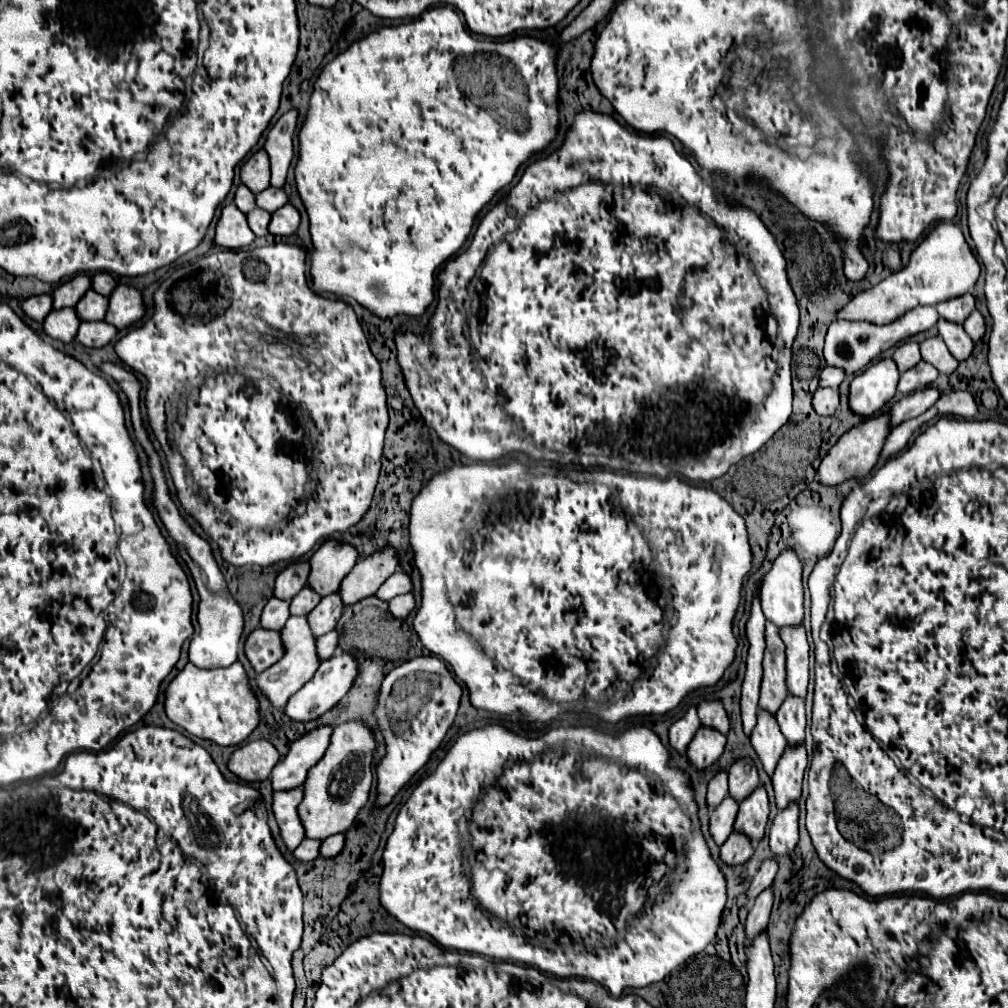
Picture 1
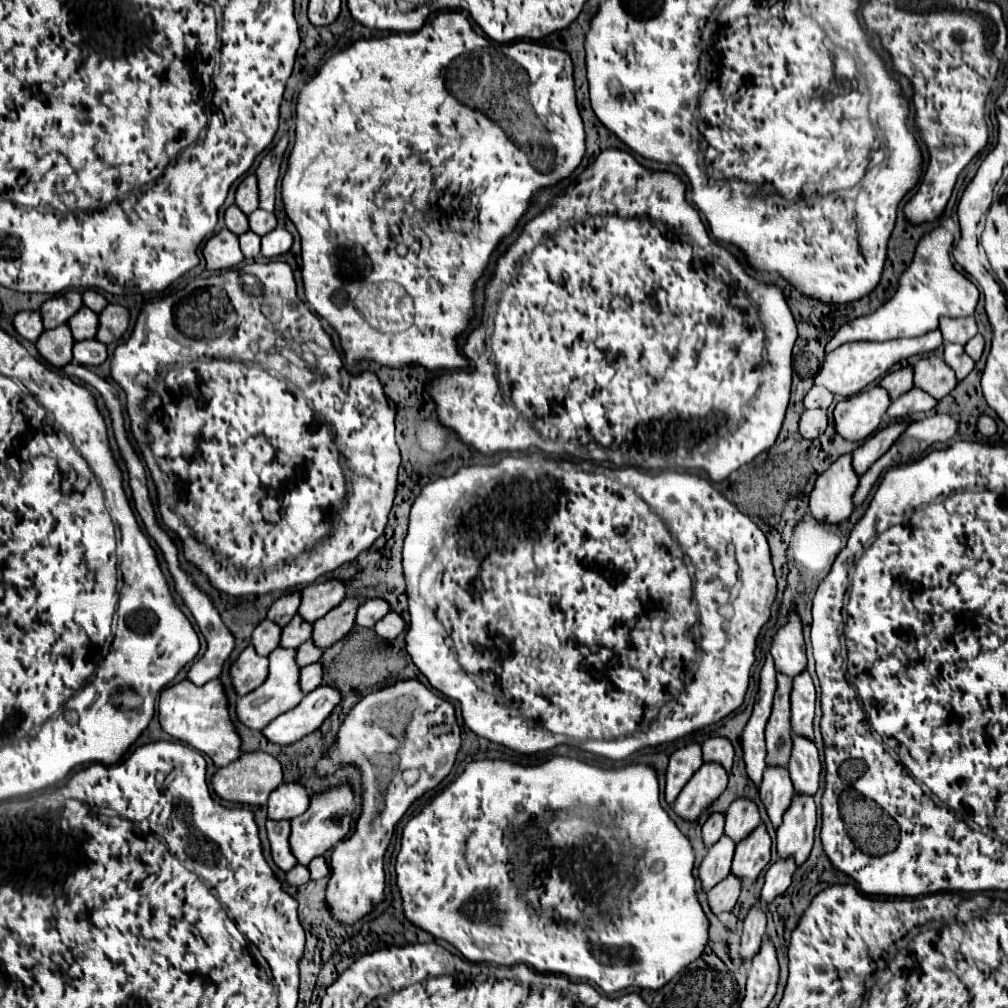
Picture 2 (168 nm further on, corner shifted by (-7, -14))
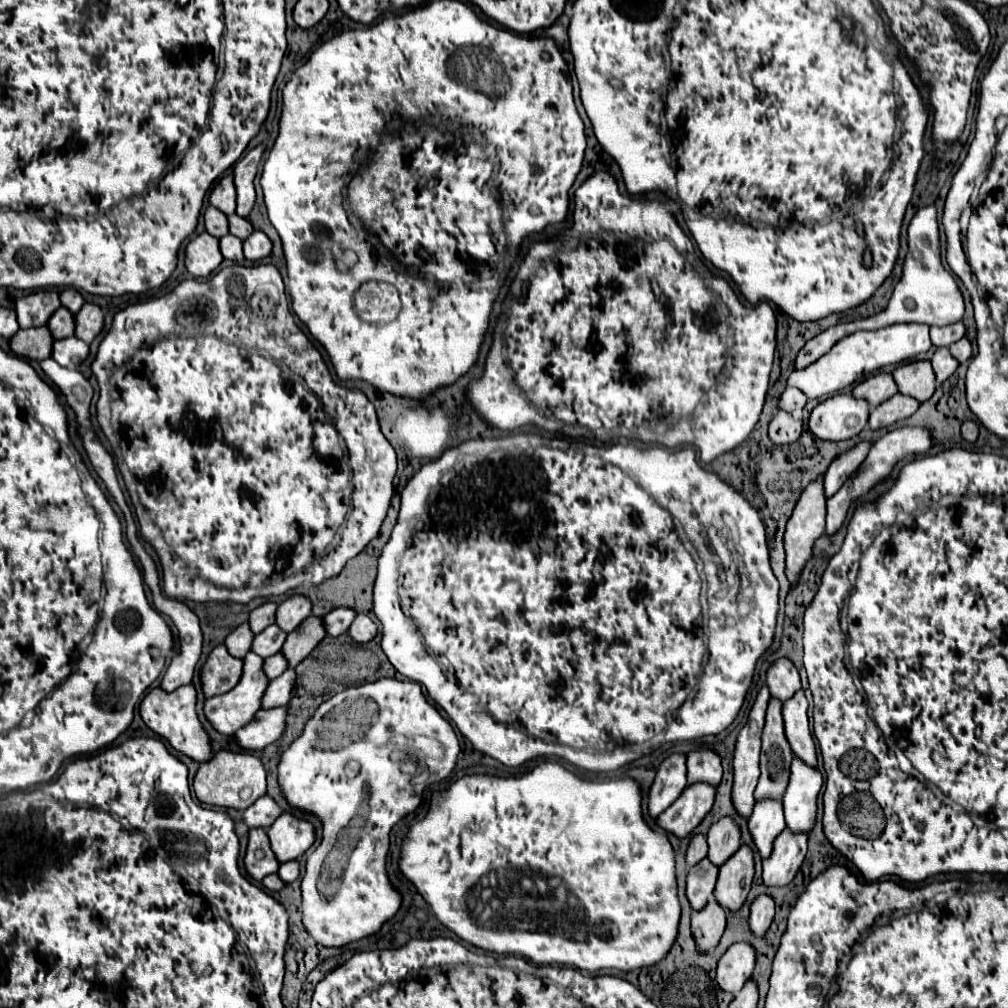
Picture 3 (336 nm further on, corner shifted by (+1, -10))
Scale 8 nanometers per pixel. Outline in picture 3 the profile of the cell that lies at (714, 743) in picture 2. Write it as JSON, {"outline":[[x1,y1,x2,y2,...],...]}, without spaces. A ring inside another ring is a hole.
{"outline":[[699,749,687,755,687,785,709,783,717,787,721,775,721,759,711,749]]}

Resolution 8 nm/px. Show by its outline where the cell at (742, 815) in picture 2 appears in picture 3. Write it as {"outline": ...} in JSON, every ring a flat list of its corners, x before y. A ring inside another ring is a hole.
{"outline":[[723,817,715,825,711,825,707,833,707,845,709,845,709,861,715,867,721,867,739,847,741,847,741,833,733,819]]}

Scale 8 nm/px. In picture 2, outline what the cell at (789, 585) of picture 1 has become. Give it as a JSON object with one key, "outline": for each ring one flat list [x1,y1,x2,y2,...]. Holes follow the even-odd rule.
{"outline":[[795,603,789,609,789,619,787,619,785,627,777,629,773,635,771,655,775,659,777,671,787,673,789,677,795,677,799,671,803,671,807,667,803,625,801,625,801,617,795,609]]}

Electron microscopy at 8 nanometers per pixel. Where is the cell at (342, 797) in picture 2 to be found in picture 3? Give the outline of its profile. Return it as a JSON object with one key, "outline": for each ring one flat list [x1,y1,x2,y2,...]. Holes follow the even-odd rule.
{"outline":[[293,813,277,817,273,827,267,829,271,849,279,863,301,857,315,841,315,829,309,821,299,821]]}

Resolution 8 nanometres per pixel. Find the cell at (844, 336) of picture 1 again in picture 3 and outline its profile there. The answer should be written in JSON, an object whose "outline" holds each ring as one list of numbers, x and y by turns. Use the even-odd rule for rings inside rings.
{"outline":[[895,323,877,331,857,331,837,341,835,347,811,367,803,371,793,371,787,379,787,387,797,387,807,395,807,399,819,399,851,387,855,381,863,379,871,371,923,355,929,351,929,347,929,327,923,323]]}

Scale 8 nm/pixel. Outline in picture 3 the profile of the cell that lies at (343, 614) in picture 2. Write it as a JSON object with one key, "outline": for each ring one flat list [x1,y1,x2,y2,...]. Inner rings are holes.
{"outline":[[307,617,293,633,287,635,281,655,287,659,287,669,295,669,325,637,323,623,319,617]]}

